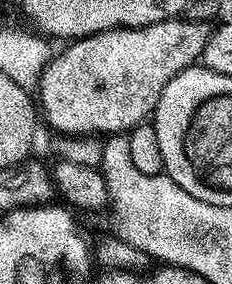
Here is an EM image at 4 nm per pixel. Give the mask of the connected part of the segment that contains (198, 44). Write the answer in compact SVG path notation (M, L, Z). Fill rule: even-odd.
M171 19L143 25L140 29L109 29L71 40L67 44L70 46L59 57L58 54L51 56L50 64L42 73L38 92L42 95L40 107L45 120L47 117L49 123L64 135L126 133L143 124L158 106L164 87L168 87L180 71L190 68L201 58L211 32L211 26L204 21Z

